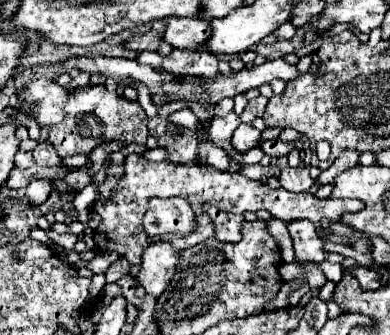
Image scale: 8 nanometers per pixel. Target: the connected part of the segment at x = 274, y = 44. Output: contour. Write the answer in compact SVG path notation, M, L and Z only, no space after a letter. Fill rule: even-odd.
M298 28L296 36L292 40L282 40L282 38L276 38L274 34L264 38L260 44L255 45L247 49L247 51L255 51L258 54L262 54L264 58L282 58L298 48L304 48L304 34L306 30L304 28Z

